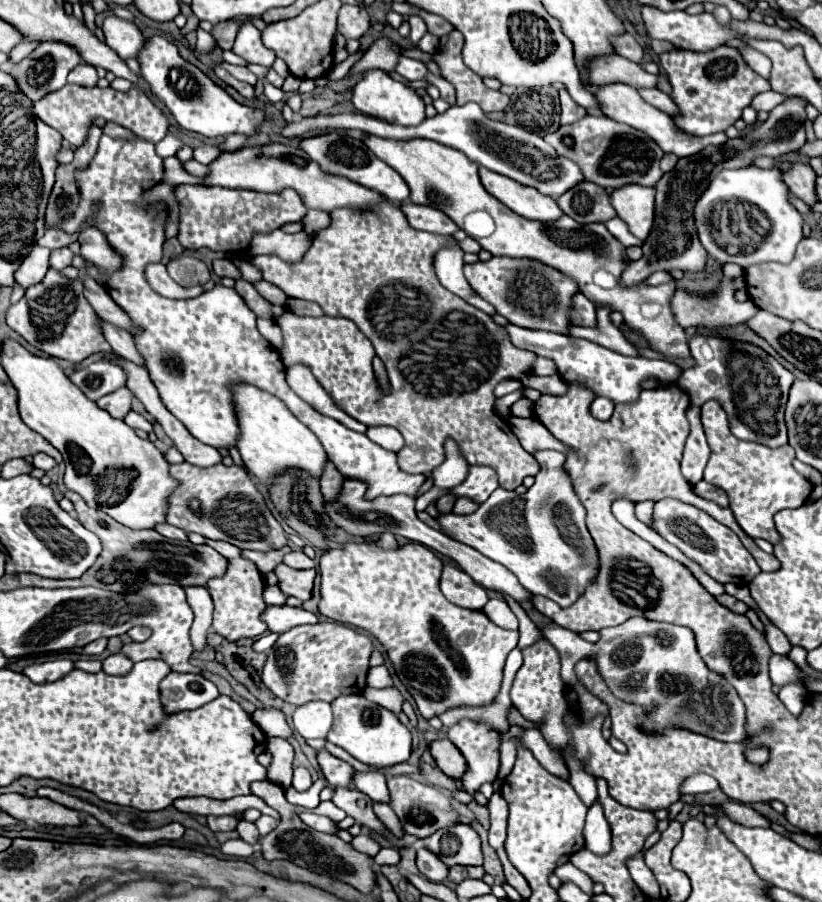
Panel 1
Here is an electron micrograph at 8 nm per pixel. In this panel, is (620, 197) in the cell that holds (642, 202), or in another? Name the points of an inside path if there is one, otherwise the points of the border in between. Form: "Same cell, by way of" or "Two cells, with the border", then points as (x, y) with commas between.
Same cell, by way of (631, 202)

